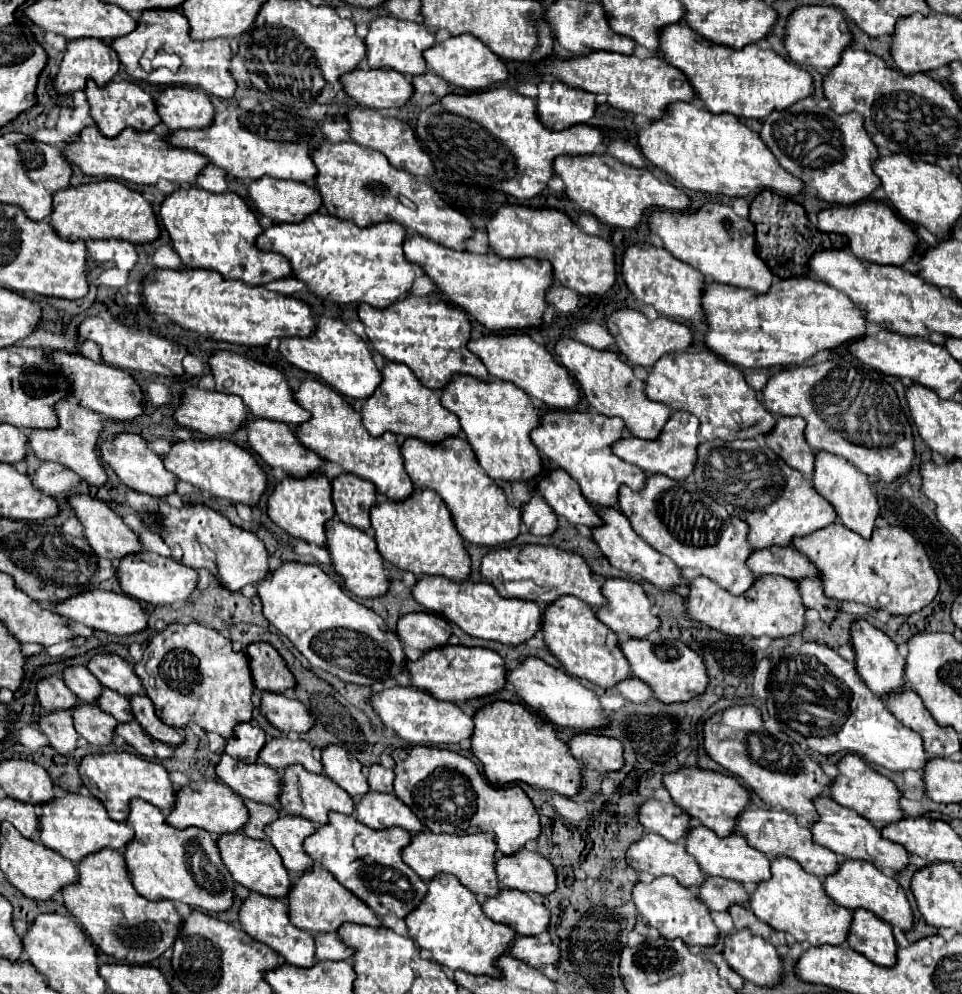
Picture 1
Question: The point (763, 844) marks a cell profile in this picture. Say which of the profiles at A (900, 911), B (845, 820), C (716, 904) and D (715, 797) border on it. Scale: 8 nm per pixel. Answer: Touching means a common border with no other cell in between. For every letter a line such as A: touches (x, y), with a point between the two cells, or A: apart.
A: touches (835, 872)
B: touches (823, 846)
C: apart
D: touches (738, 819)

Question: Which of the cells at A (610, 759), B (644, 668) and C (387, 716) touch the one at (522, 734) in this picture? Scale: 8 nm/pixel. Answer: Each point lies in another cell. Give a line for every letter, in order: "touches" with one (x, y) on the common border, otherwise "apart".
A: touches (573, 755)
B: apart
C: touches (473, 728)

